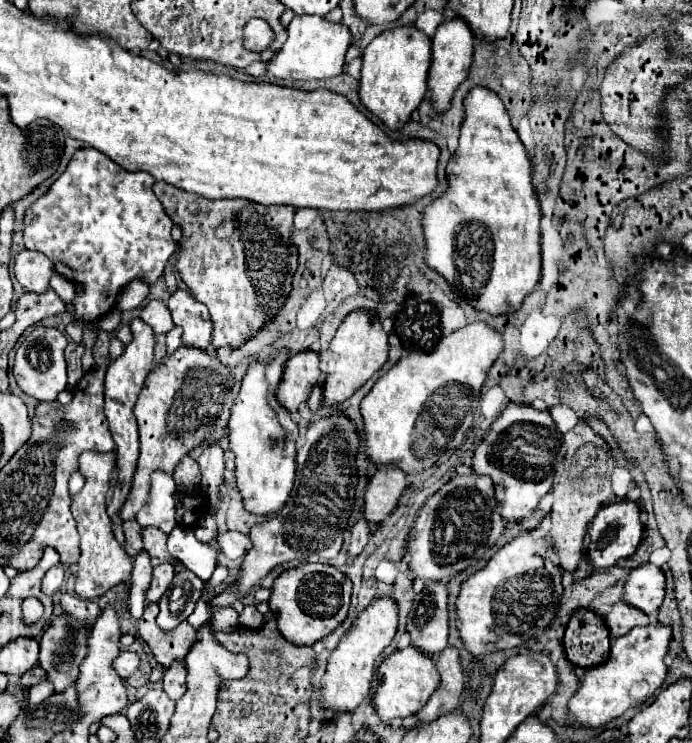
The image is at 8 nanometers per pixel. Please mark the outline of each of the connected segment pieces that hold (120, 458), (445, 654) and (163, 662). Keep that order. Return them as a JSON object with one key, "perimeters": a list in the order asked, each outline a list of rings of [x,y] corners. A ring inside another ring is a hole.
{"perimeters":[[[[132,318],[130,330],[132,330],[134,340],[124,348],[124,354],[108,366],[106,382],[104,382],[104,414],[108,418],[110,432],[112,432],[112,438],[116,442],[116,468],[118,468],[116,490],[112,492],[112,500],[108,504],[108,516],[110,518],[116,516],[118,510],[120,510],[120,504],[124,504],[124,500],[128,496],[128,490],[130,490],[132,474],[136,470],[136,462],[138,462],[138,424],[136,424],[136,416],[134,416],[132,408],[138,400],[138,394],[144,386],[146,376],[154,368],[154,334],[152,334],[152,328],[148,324],[144,324],[140,318]]],[[[446,648],[436,656],[436,670],[440,674],[440,686],[430,696],[428,704],[414,716],[414,726],[430,724],[438,720],[440,716],[452,712],[458,706],[462,688],[464,688],[464,676],[460,668],[458,650]]],[[[148,604],[144,616],[136,622],[138,636],[150,646],[152,656],[160,666],[170,668],[172,662],[184,664],[186,654],[196,642],[196,630],[188,622],[181,622],[171,632],[164,632],[156,626],[156,614],[158,606]]]]}

